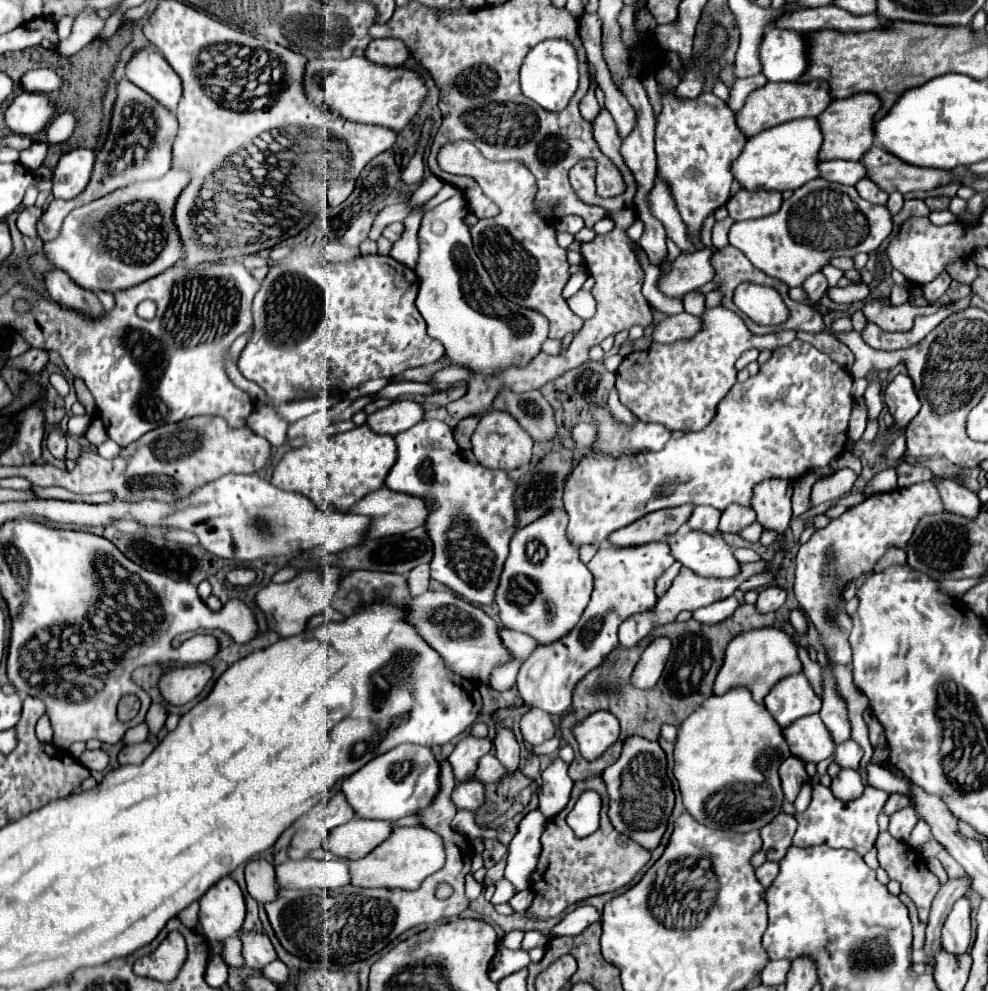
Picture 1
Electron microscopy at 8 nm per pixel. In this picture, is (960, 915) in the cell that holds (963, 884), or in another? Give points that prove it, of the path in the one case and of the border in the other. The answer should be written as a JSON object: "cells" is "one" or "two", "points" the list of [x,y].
{"cells":"two","points":[[941,948],[941,932],[946,917],[950,914],[954,903],[965,896]]}

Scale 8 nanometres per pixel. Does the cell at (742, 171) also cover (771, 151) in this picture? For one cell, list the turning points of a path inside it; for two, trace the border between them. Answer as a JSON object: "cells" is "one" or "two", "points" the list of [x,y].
{"cells":"one","points":[[759,167]]}

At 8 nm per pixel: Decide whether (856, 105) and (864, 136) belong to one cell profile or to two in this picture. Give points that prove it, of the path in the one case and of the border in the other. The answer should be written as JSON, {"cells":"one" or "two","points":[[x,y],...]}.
{"cells":"one","points":[[865,136]]}

